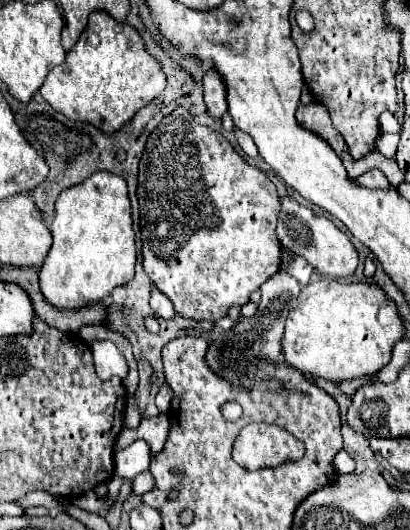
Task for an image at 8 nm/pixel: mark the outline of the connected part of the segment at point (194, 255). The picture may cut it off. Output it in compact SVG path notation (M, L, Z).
M177 107L171 115L163 117L163 121L151 131L141 163L139 163L139 187L137 187L137 199L139 199L139 215L141 215L141 251L143 251L143 271L149 275L149 279L155 283L155 287L173 303L177 315L185 319L195 319L195 321L217 321L229 313L233 305L245 305L249 301L249 295L257 291L267 279L271 279L279 267L281 267L281 243L277 239L275 227L279 219L279 193L277 187L269 181L269 177L253 167L247 165L247 161L233 149L233 145L217 131L203 127L193 121L189 111L185 107Z

